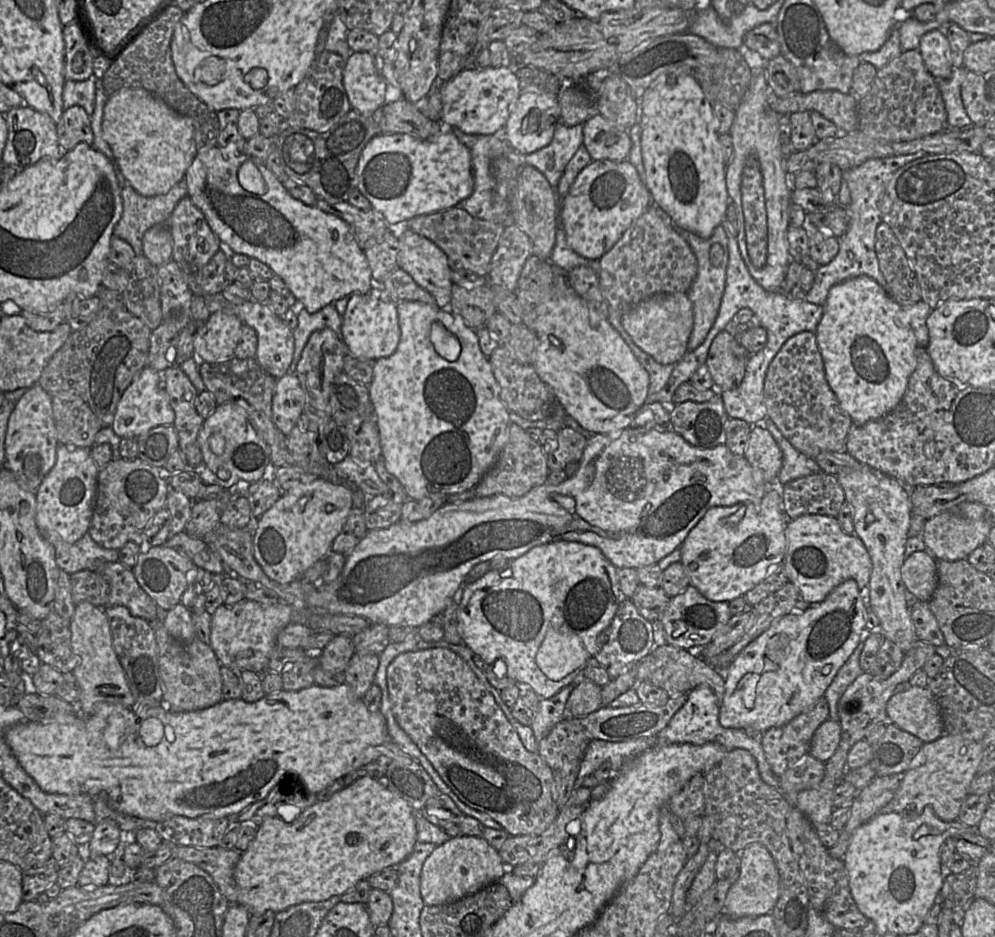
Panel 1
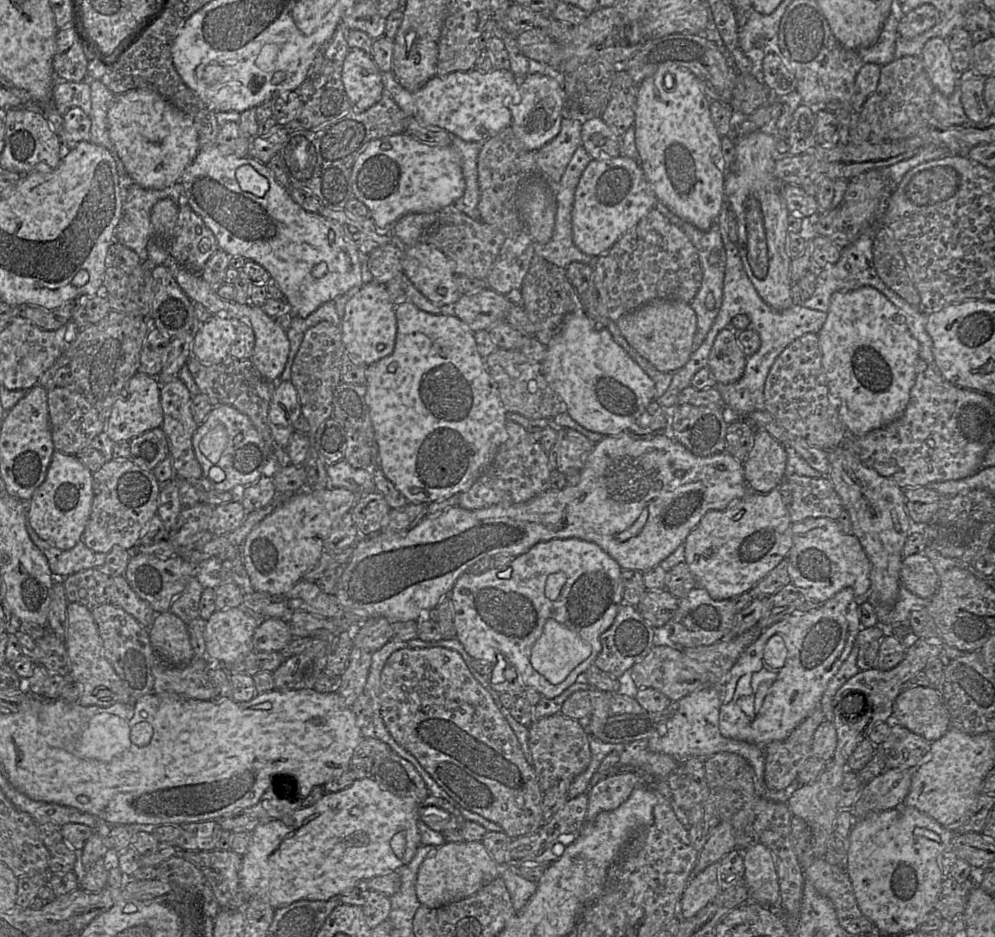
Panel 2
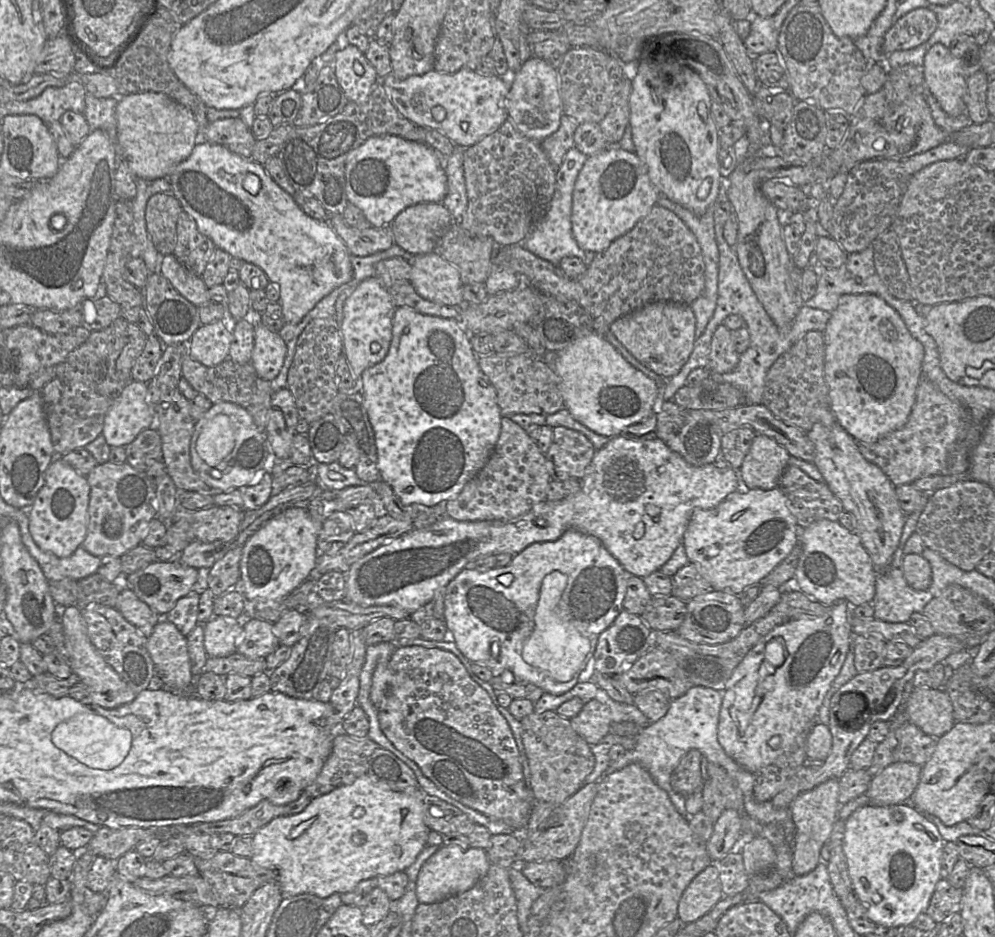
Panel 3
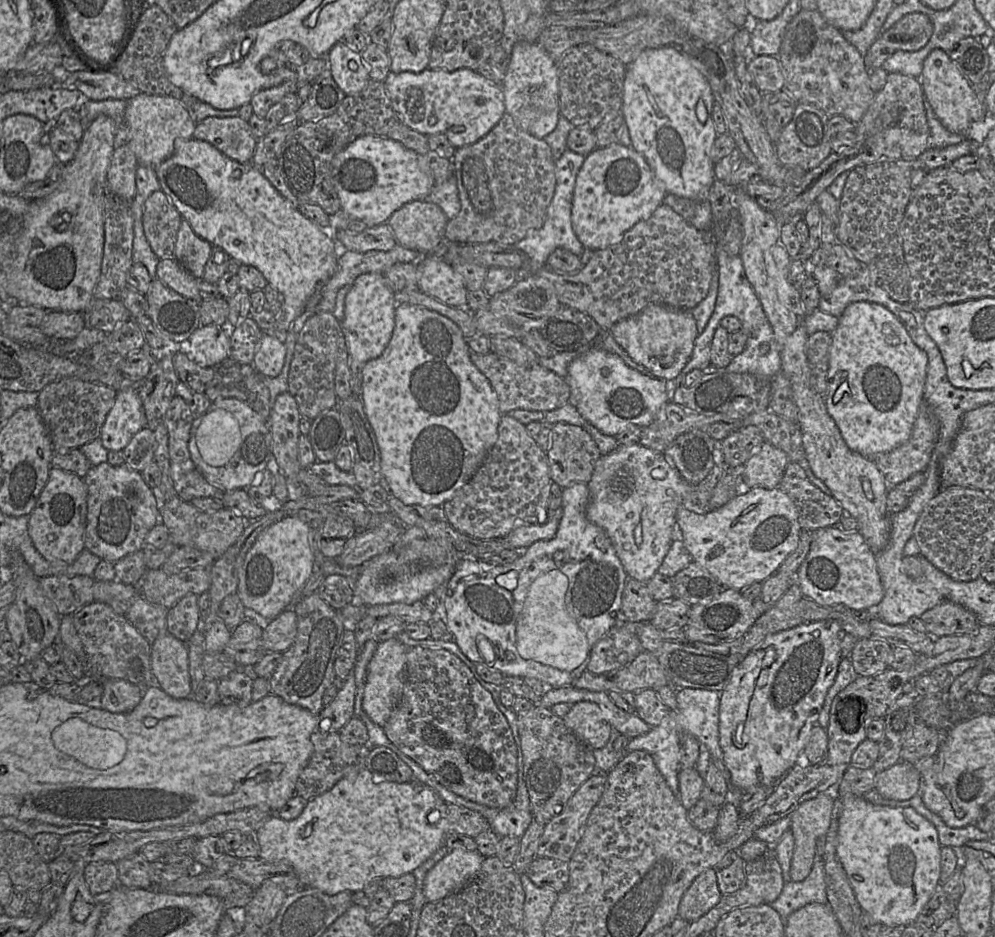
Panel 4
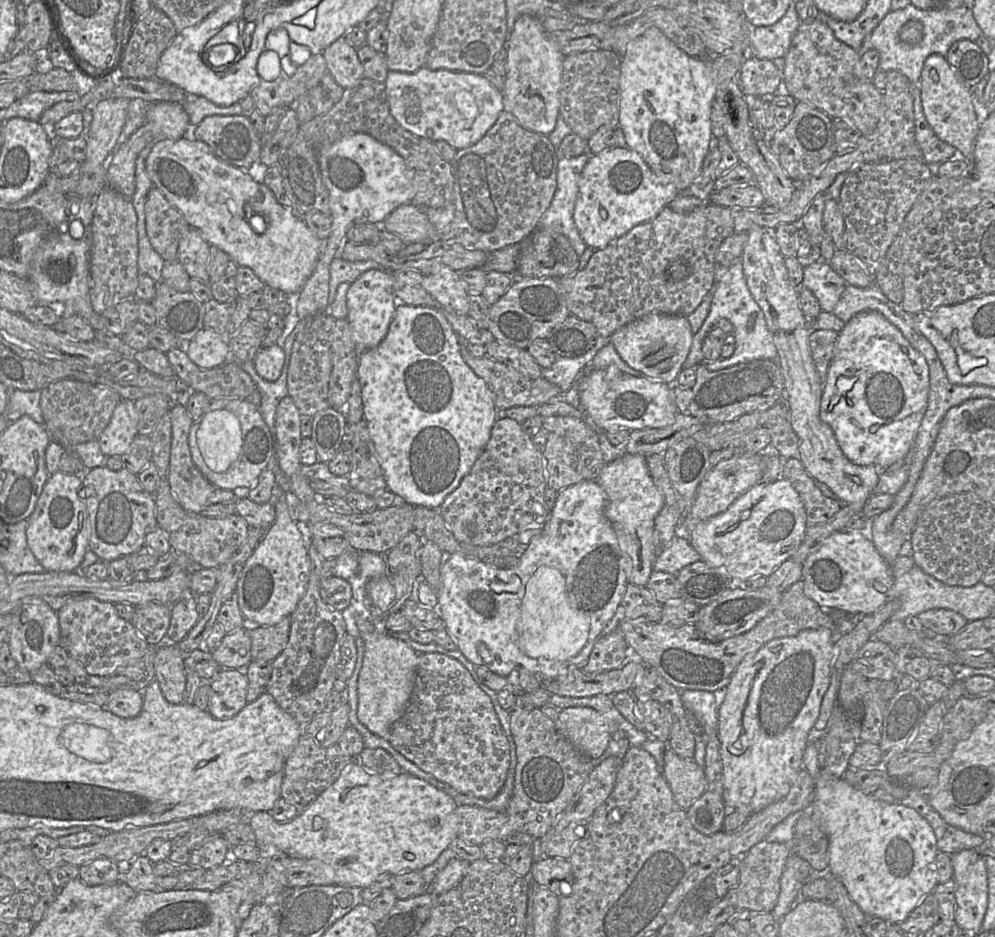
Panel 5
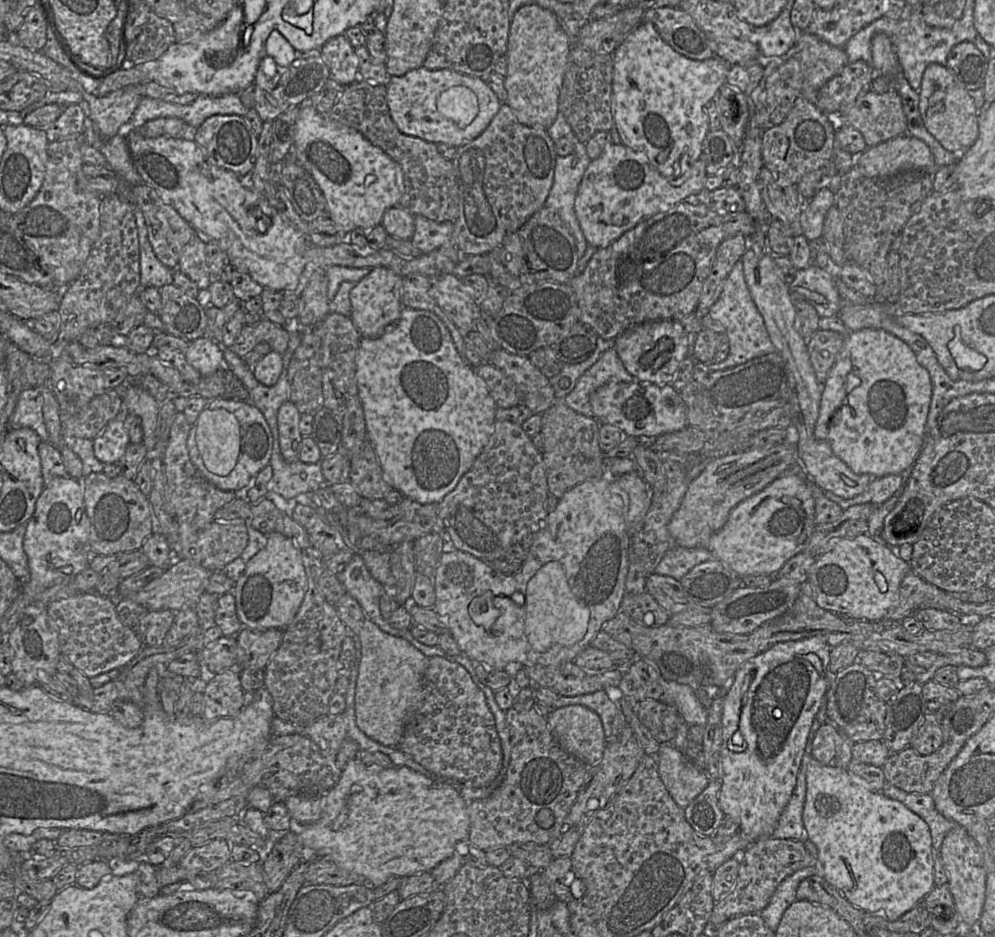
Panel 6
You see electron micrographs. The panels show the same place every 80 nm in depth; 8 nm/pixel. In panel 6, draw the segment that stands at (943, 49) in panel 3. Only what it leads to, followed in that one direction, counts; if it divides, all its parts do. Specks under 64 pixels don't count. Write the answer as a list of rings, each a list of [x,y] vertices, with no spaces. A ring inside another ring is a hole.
[[[929,64],[923,72],[918,93],[920,115],[928,132],[947,151],[959,155],[968,150],[978,134],[976,108],[969,92],[946,65]]]

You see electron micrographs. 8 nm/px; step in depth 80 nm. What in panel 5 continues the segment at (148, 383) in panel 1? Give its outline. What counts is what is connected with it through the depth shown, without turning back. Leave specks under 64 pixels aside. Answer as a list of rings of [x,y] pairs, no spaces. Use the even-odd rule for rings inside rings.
[[[122,399],[98,440],[102,453],[107,456],[122,455],[138,435],[138,414],[134,401]]]

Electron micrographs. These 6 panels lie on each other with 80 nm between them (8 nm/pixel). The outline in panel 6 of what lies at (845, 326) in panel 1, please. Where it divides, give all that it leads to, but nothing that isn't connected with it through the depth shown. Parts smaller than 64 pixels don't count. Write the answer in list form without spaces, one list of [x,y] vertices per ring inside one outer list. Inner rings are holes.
[[[865,328],[846,335],[844,345],[831,368],[821,395],[814,435],[827,441],[834,454],[855,474],[883,477],[911,468],[926,435],[932,385],[912,349],[901,339],[882,329]]]

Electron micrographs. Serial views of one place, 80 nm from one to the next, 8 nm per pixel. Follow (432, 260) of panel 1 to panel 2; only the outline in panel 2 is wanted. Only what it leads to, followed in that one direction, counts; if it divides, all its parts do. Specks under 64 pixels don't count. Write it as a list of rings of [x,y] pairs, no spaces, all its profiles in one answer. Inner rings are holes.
[[[425,241],[404,248],[403,273],[414,287],[438,307],[454,305],[461,294],[452,261]]]

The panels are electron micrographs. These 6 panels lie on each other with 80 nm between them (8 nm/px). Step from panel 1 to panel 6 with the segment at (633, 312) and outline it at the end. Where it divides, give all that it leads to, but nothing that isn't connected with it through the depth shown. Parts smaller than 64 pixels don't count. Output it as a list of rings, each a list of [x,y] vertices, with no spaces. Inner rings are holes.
[[[657,320],[636,325],[615,338],[614,348],[625,369],[641,382],[672,384],[688,356],[688,333],[680,321]]]

